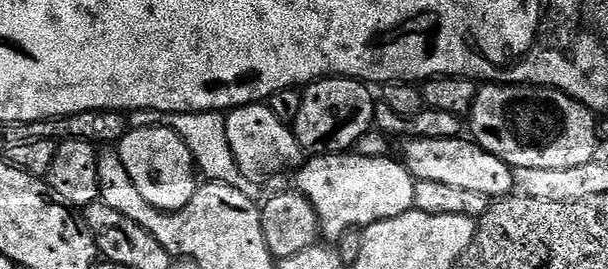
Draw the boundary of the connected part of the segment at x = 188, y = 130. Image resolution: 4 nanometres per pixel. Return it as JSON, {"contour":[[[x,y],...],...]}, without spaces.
{"contour":[[[138,110],[129,112],[127,124],[131,130],[160,126],[172,128],[188,145],[189,151],[193,154],[195,166],[201,176],[203,173],[203,178],[206,178],[209,182],[230,184],[234,188],[240,189],[242,195],[254,202],[261,200],[261,186],[250,182],[239,171],[235,157],[233,157],[233,151],[231,151],[228,143],[226,120],[219,112],[197,111],[184,114],[164,114],[160,110]]]}

